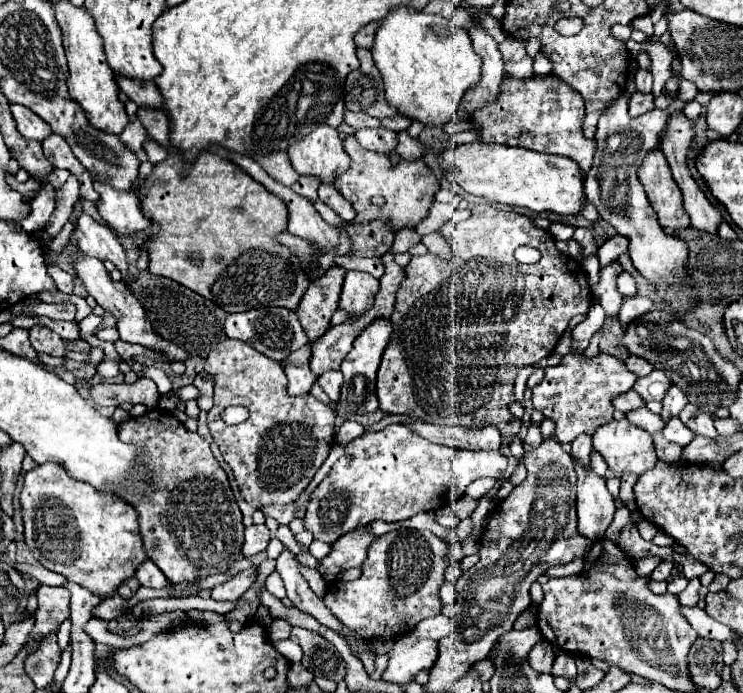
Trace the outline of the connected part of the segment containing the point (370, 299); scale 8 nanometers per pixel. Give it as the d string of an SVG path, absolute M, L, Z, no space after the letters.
M346 271L338 309L346 311L350 315L348 319L360 317L374 305L374 295L378 293L378 287L378 279L374 279L370 273Z

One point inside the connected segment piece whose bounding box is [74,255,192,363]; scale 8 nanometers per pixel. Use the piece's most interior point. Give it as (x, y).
(114, 297)

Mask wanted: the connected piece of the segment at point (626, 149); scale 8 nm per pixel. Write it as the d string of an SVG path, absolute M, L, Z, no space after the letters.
M622 93L608 105L598 121L598 131L594 137L598 149L594 153L594 165L584 179L584 195L590 203L594 203L604 221L608 221L620 235L630 239L628 253L632 263L642 273L642 277L656 283L660 299L678 313L690 311L698 305L698 295L692 293L692 289L686 285L688 275L682 269L688 259L688 247L680 239L664 233L636 175L646 153L658 146L660 133L666 129L666 117L673 111L681 110L687 101L674 100L666 109L655 106L654 111L648 111L640 117L628 115L628 101L630 95Z

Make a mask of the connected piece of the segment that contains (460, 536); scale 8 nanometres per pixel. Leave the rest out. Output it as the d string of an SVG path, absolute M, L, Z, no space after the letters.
M470 517L461 520L457 527L450 529L448 533L448 537L446 539L448 541L459 540L463 542L467 537L471 535L473 531L473 522Z

